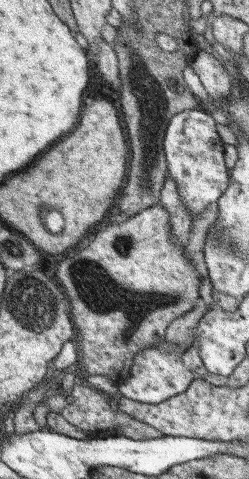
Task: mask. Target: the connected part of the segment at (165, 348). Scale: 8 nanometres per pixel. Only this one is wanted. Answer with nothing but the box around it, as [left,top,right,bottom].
[120,340,199,404]

